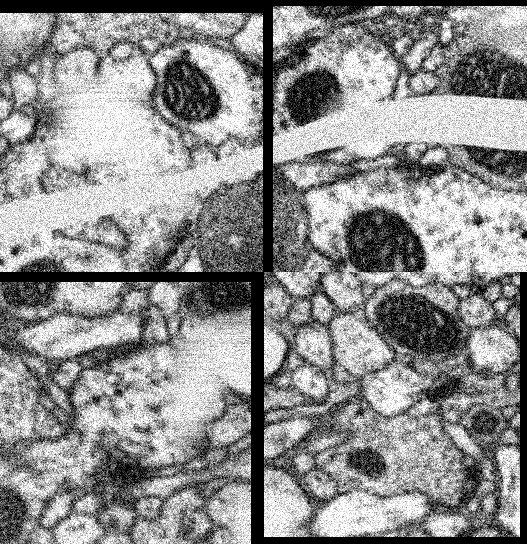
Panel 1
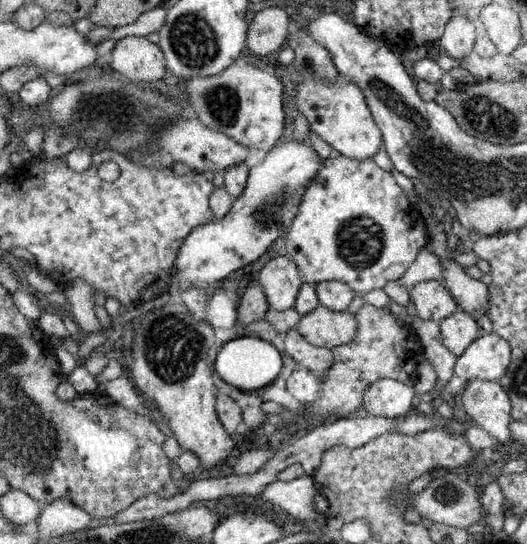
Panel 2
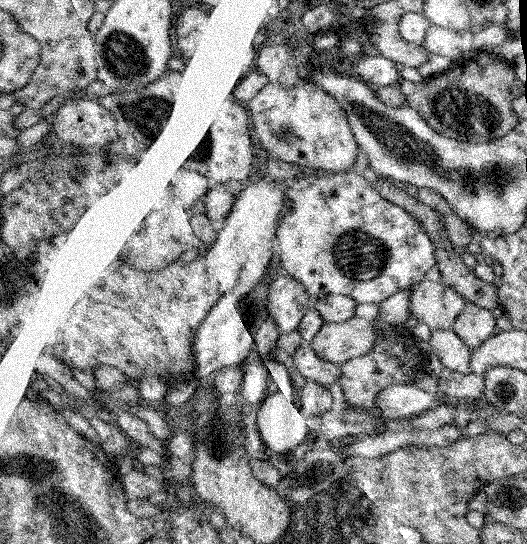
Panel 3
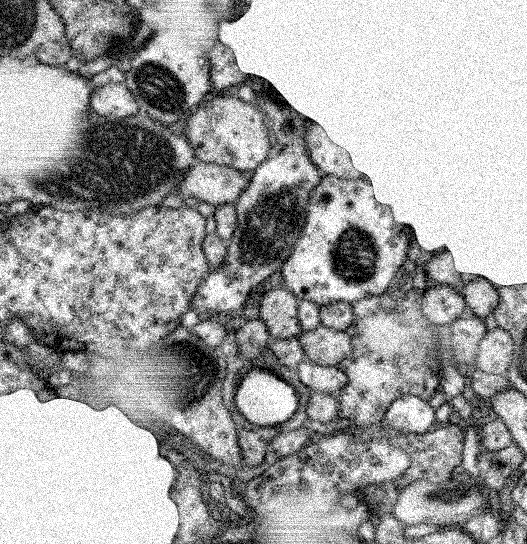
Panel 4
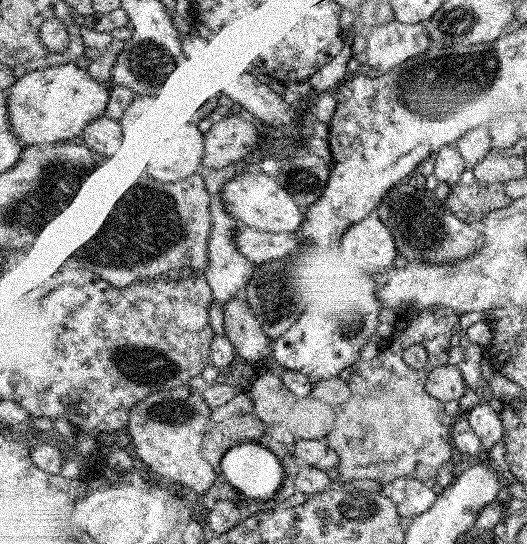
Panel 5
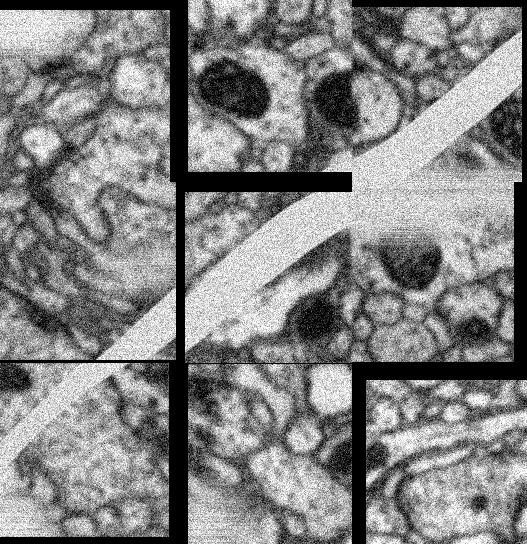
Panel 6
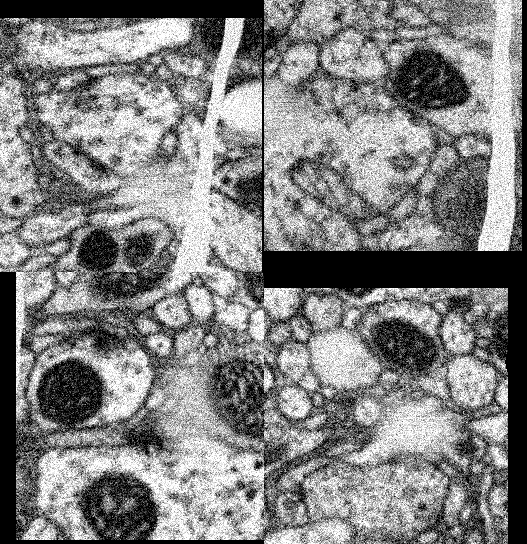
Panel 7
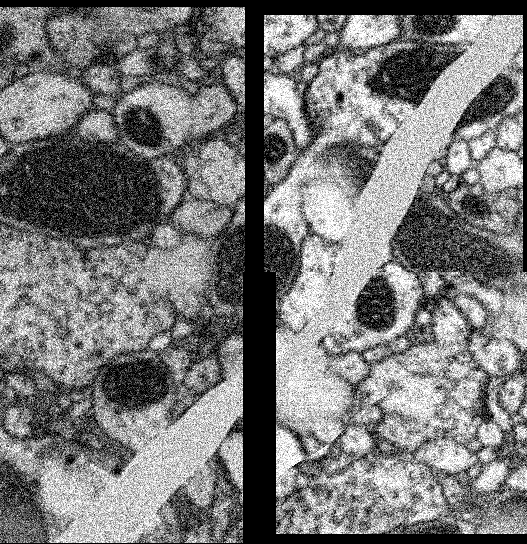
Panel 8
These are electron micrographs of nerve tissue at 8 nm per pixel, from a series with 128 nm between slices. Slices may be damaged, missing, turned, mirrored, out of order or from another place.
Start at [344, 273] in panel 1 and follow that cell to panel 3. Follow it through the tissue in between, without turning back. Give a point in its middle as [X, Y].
[335, 308]

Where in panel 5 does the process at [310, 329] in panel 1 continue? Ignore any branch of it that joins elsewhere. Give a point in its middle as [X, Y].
[316, 453]

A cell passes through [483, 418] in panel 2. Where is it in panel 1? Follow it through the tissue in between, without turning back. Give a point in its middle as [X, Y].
[493, 350]

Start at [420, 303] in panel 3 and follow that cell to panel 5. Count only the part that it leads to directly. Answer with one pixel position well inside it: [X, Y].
[448, 384]

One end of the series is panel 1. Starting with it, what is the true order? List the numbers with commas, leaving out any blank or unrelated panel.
1, 7, 6, 3, 2, 4, 8, 5

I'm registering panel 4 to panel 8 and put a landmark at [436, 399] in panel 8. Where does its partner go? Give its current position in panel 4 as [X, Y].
[396, 361]

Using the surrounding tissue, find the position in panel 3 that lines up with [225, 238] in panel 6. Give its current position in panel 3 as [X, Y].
[204, 297]

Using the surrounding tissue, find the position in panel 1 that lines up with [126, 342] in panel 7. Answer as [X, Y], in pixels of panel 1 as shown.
[365, 45]

